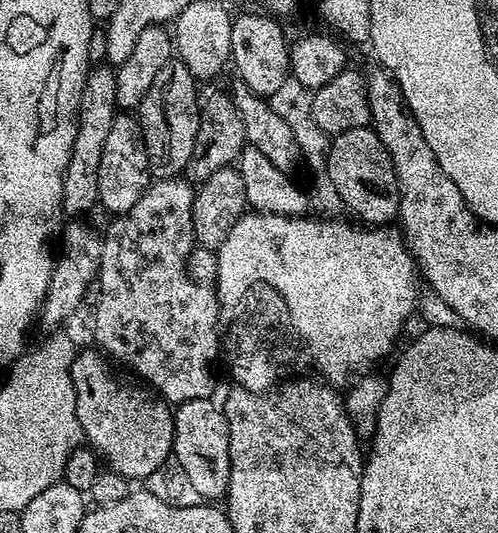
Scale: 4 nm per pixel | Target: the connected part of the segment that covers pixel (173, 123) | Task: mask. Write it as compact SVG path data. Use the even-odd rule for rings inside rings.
M168 62L161 66L149 94L137 109L139 128L143 131L143 145L147 151L147 170L155 180L174 180L186 173L187 163L193 154L193 142L197 142L201 95L197 81L184 64Z

